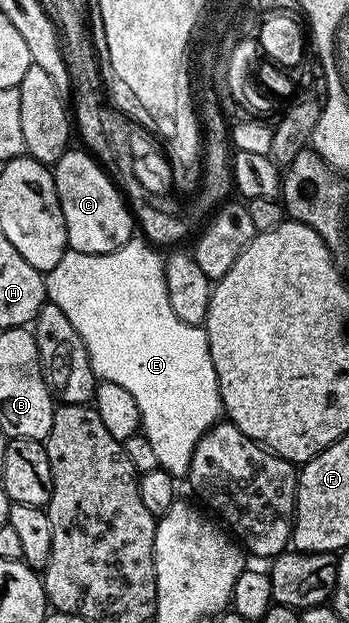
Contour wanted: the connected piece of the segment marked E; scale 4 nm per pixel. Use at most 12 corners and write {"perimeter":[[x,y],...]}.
{"perimeter":[[143,238],[69,250],[47,299],[125,386],[159,467],[220,423],[206,331]]}

